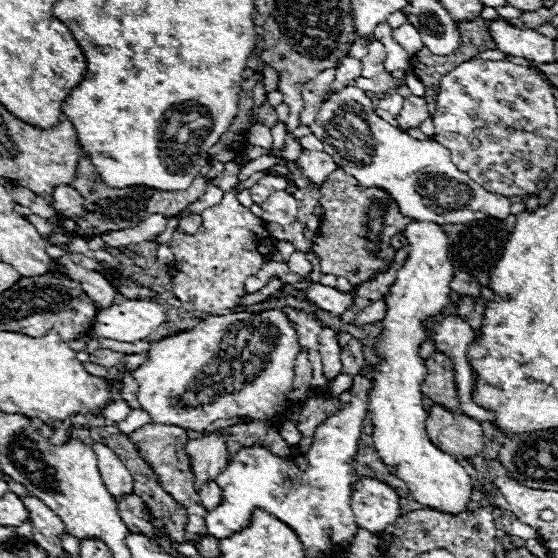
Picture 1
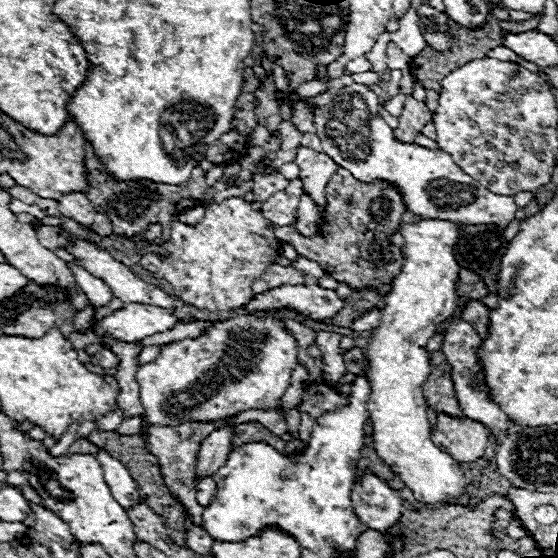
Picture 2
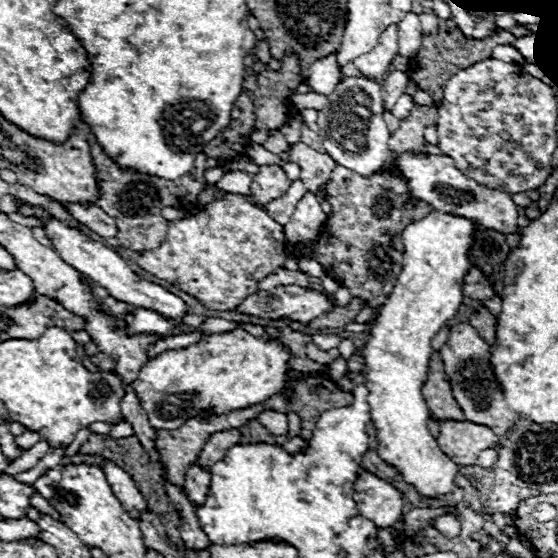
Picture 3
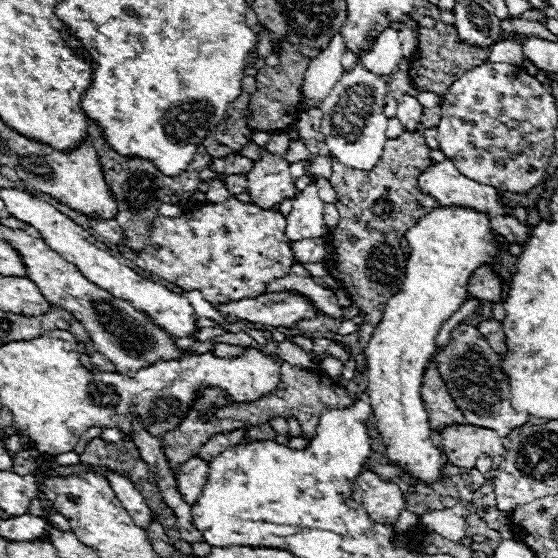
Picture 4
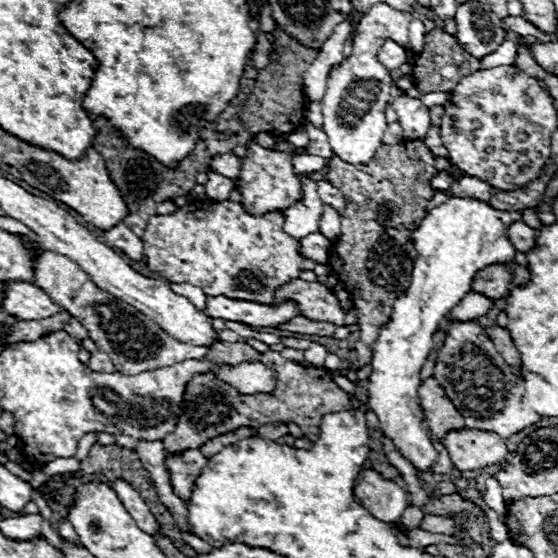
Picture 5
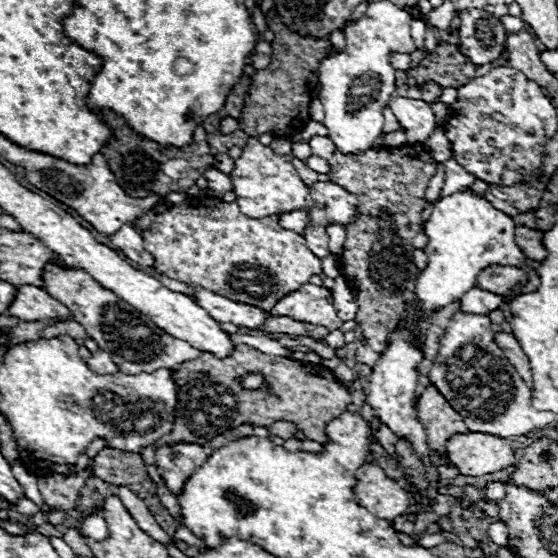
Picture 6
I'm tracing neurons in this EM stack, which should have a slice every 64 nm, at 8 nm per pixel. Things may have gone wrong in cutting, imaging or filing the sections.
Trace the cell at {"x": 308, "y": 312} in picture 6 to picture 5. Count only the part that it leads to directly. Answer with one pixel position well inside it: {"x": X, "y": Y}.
{"x": 319, "y": 303}

